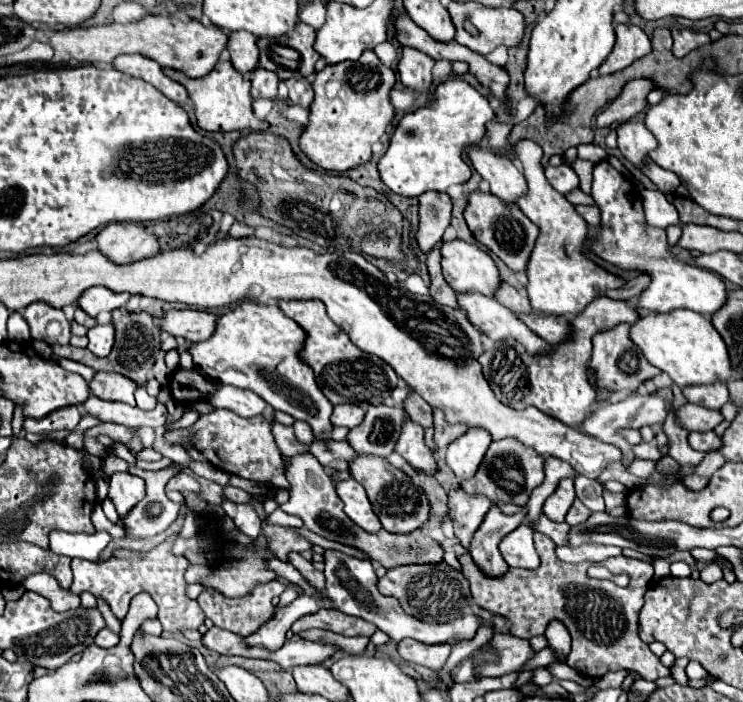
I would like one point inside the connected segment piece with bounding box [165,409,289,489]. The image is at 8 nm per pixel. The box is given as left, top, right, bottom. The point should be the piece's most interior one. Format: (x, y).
(246, 447)

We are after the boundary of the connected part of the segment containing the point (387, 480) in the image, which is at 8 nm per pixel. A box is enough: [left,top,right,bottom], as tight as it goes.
[349,455,429,533]

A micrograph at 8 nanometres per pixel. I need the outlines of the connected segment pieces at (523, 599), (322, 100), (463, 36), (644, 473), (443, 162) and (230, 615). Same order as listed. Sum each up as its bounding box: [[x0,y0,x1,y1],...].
[[459,535,671,681],[299,51,395,171],[447,1,525,55],[626,458,656,478],[377,77,493,197],[197,581,285,637]]

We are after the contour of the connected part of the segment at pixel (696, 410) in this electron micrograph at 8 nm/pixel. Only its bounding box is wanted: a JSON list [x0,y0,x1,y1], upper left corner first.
[677,403,723,431]

